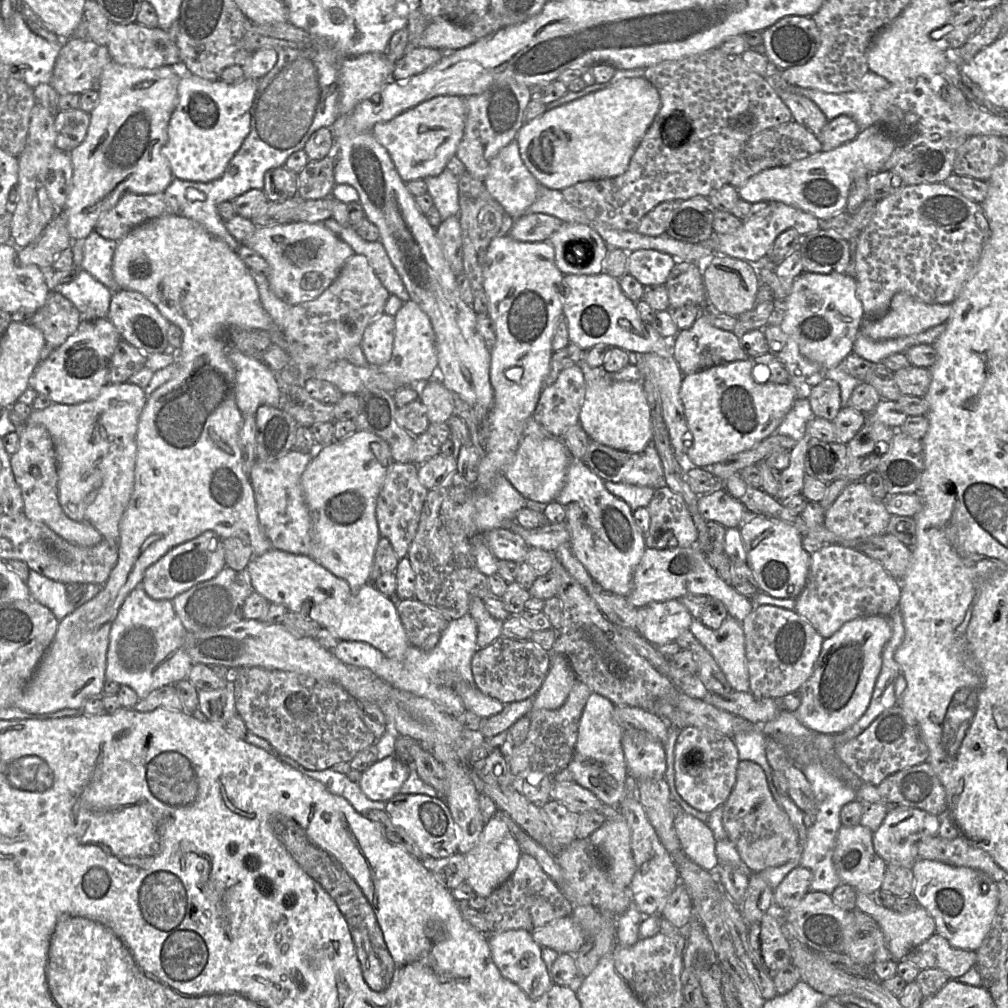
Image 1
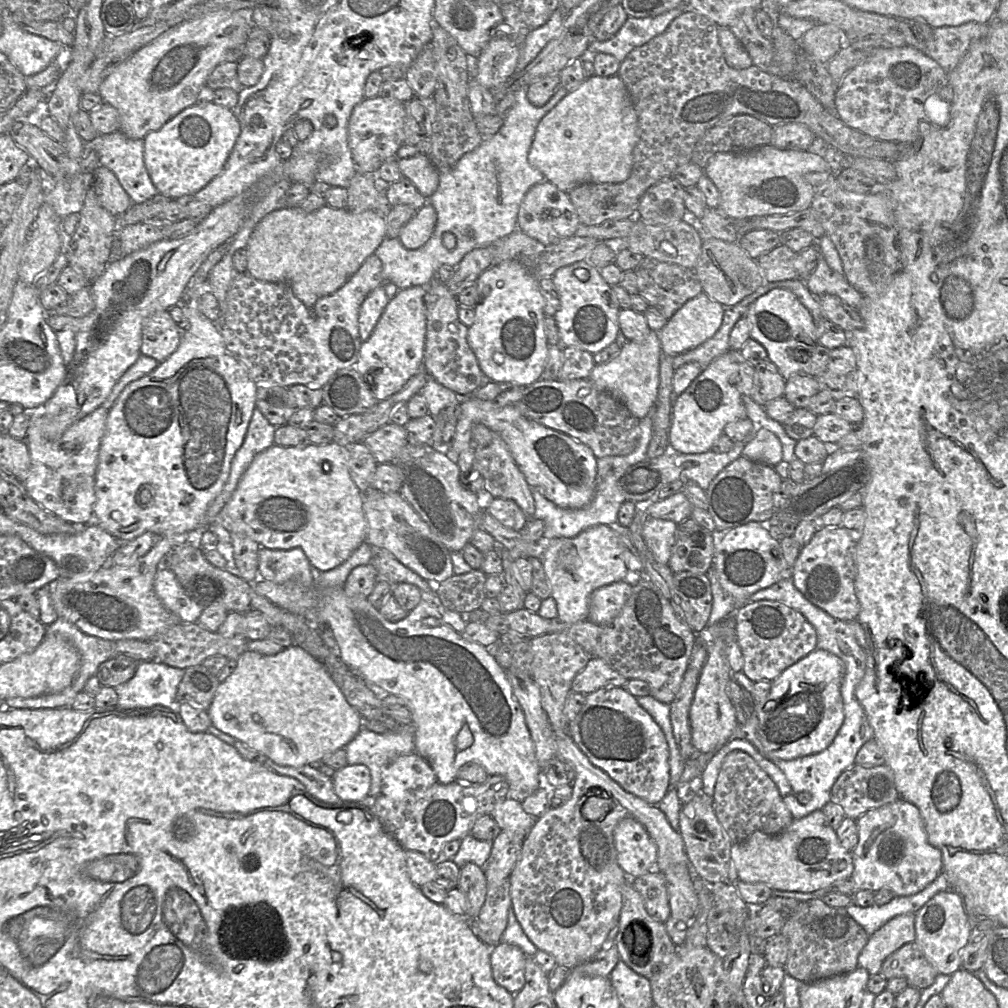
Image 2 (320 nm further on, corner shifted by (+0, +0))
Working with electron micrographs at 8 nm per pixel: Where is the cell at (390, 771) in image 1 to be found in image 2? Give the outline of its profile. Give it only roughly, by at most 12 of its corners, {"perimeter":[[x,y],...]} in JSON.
{"perimeter":[[348,764],[331,778],[345,803],[368,796],[371,774],[363,764]]}

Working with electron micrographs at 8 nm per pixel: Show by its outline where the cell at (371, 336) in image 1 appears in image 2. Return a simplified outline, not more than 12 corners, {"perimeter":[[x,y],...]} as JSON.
{"perimeter":[[384,283],[371,291],[358,314],[362,342],[370,337],[388,302]]}

